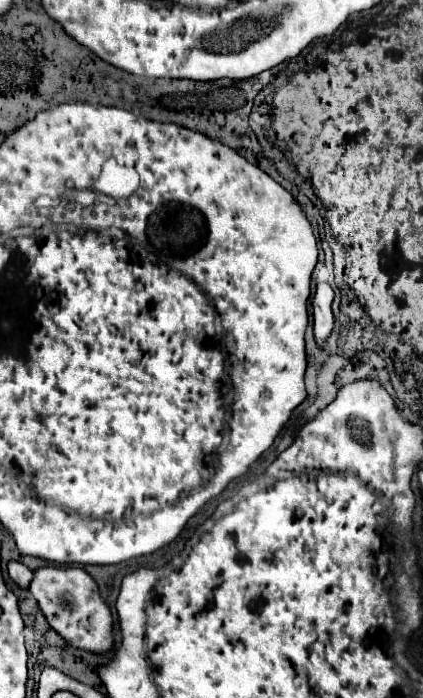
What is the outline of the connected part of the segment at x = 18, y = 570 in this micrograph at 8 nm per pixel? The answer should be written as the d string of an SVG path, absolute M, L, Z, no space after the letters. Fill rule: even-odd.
M11 561L11 563L9 563L9 577L11 577L19 587L27 589L27 587L29 587L29 581L33 579L33 571L31 571L27 565L19 563L19 561Z

